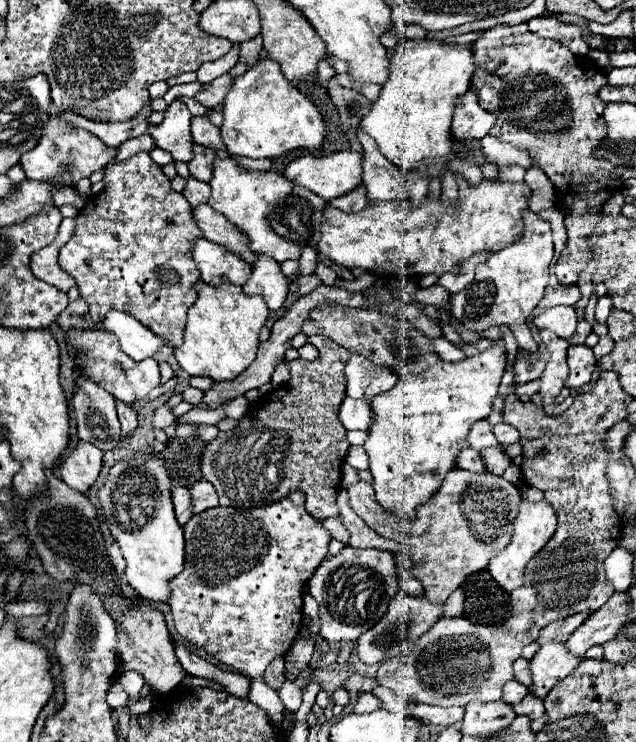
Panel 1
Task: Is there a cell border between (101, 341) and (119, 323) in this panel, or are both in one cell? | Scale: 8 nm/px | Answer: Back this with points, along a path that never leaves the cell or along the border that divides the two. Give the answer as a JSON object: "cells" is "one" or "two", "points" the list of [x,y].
{"cells":"two","points":[[101,326],[104,327],[104,330],[114,333],[118,337],[122,350],[128,356],[130,356],[131,359],[137,361],[154,359]]}

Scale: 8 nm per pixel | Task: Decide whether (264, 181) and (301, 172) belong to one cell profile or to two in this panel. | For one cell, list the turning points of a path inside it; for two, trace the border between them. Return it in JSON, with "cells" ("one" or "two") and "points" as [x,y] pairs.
{"cells":"two","points":[[284,173],[286,178],[291,180],[296,186],[307,188],[310,192],[323,198],[327,203]]}

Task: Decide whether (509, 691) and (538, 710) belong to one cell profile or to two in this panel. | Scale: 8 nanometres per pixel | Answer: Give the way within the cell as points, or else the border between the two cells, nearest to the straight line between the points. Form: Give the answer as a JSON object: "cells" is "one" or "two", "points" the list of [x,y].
{"cells":"two","points":[[513,705],[517,704],[518,702],[521,702],[529,694],[529,692]]}

